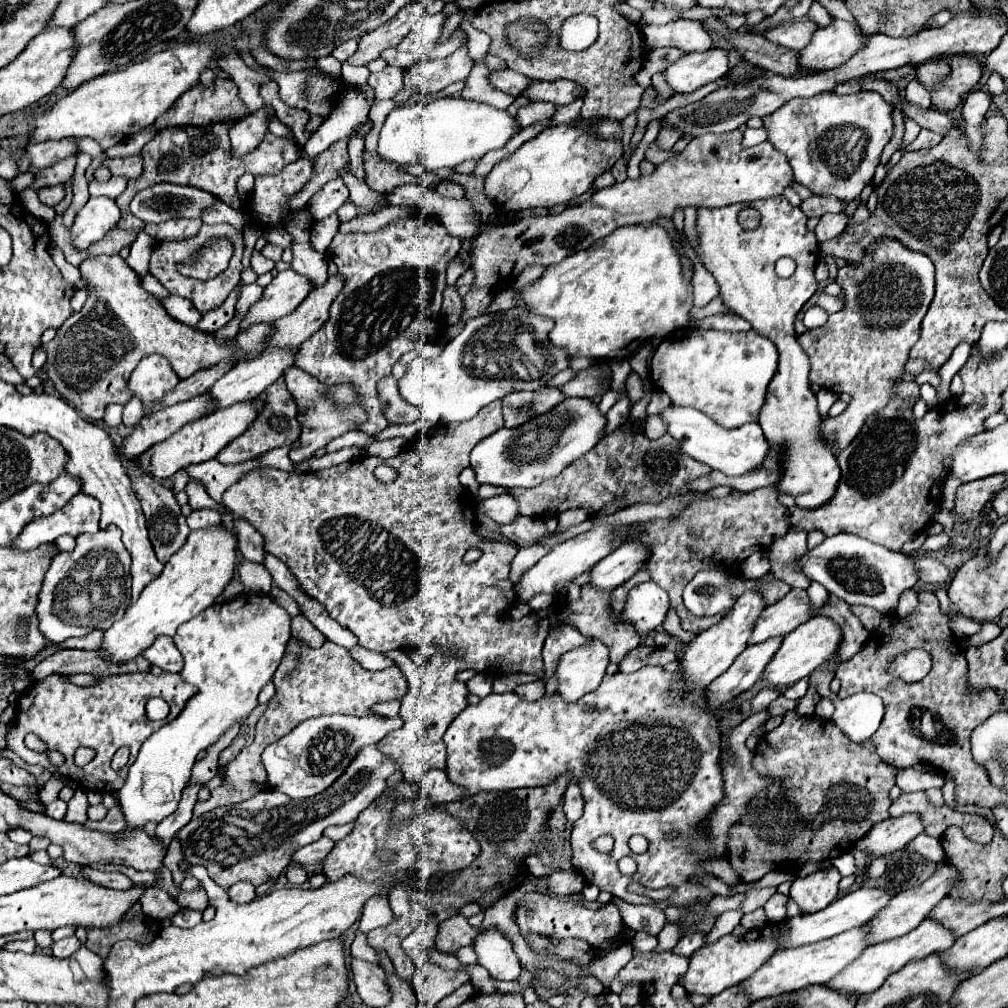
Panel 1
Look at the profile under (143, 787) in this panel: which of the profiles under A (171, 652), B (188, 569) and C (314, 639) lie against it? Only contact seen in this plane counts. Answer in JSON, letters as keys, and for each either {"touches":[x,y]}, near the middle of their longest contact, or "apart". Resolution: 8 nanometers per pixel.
{"A":{"touches":[180,653]},"B":{"touches":[191,618]},"C":{"touches":[290,627]}}

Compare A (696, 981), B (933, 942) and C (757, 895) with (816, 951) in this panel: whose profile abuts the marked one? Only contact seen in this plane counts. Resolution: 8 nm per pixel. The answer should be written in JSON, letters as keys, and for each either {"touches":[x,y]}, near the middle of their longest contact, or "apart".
{"A":{"touches":[759,968]},"B":{"touches":[847,965]},"C":"apart"}

